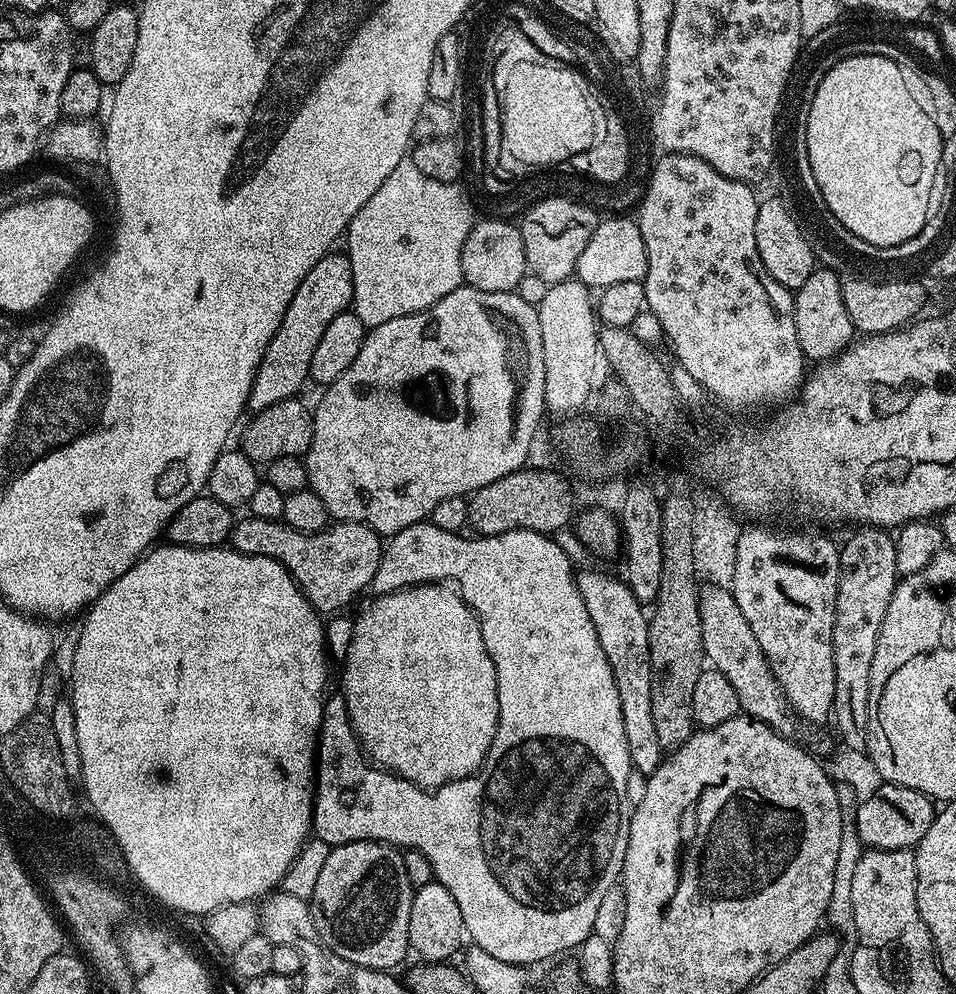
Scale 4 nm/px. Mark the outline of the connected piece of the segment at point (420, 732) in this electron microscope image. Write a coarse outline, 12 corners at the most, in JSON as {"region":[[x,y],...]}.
{"region":[[448,582],[355,617],[339,691],[371,763],[435,790],[500,717]]}

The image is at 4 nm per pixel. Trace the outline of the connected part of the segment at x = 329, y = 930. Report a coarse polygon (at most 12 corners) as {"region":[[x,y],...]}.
{"region":[[329,847],[310,907],[346,962],[396,970],[409,955],[401,849]]}

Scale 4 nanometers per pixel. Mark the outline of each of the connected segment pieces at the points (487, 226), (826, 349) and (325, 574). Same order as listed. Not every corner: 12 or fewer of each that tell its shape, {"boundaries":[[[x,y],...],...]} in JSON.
{"boundaries":[[[477,219],[462,246],[464,284],[515,292],[528,272],[519,227]],[[823,266],[795,289],[805,361],[839,356],[854,340],[842,285]],[[251,514],[231,547],[274,558],[317,612],[378,570],[382,537],[341,520],[299,532]]]}

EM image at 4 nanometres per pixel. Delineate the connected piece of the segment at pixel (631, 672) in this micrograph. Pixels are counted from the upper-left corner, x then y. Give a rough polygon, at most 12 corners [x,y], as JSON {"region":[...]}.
{"region":[[623,579],[576,585],[618,686],[633,769],[664,759],[645,605]]}

